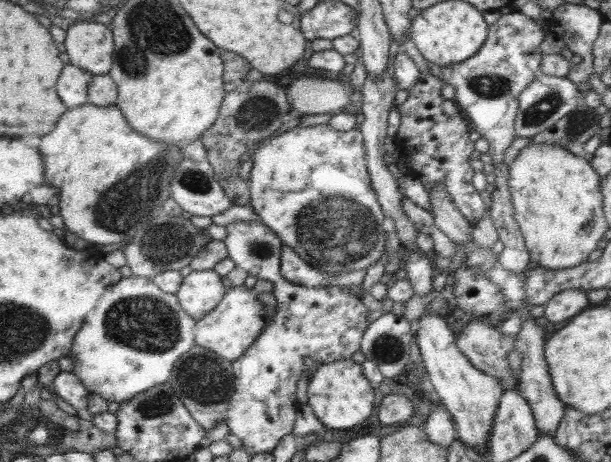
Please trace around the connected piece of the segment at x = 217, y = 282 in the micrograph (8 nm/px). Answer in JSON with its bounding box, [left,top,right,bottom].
[176,270,226,321]

